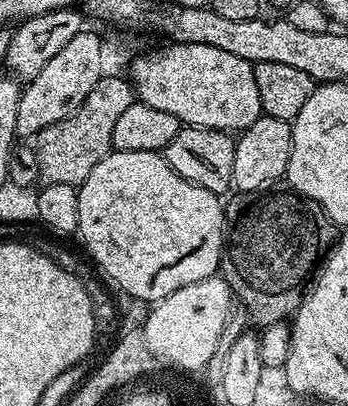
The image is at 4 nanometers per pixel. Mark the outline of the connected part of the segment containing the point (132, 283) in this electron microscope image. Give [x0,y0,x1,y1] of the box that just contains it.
[78,151,224,303]

